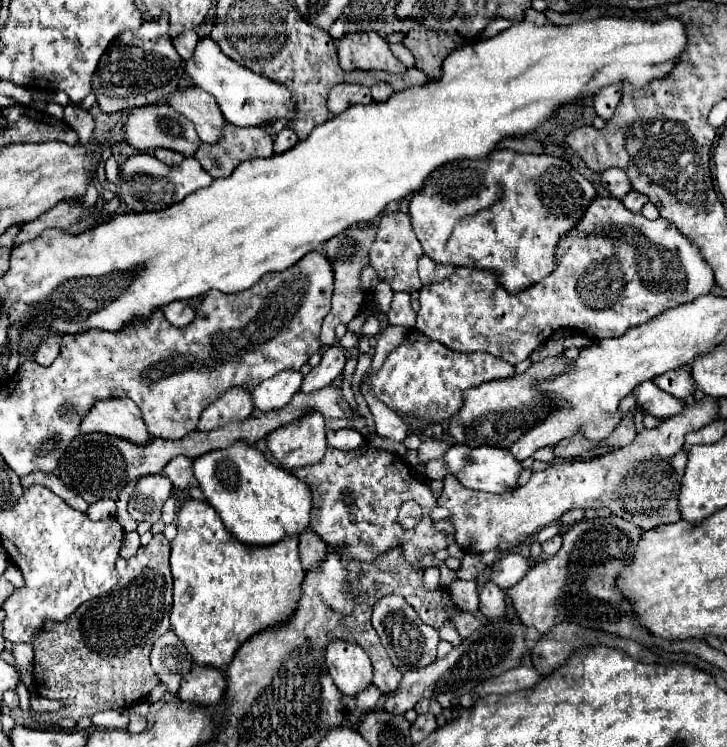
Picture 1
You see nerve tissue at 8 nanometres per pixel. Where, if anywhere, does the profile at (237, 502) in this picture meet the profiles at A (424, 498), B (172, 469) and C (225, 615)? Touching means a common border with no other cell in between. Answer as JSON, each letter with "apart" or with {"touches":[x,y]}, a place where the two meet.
{"A":{"touches":[310,493]},"B":{"touches":[194,474]},"C":{"touches":[236,538]}}

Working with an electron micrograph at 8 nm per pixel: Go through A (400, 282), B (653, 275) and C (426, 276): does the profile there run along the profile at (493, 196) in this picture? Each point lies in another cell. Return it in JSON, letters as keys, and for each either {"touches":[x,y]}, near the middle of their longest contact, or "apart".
{"A":{"touches":[415,234]},"B":{"touches":[542,278]},"C":{"touches":[438,263]}}

